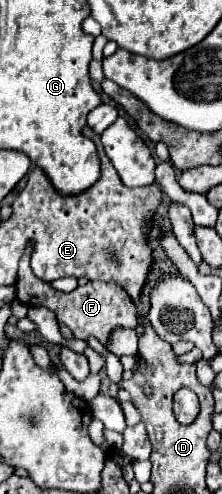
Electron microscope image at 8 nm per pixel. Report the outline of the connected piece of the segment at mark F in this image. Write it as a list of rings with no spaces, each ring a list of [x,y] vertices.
[[[34,243],[26,245],[26,251],[20,259],[20,269],[18,269],[18,281],[16,281],[16,295],[20,303],[26,303],[30,307],[34,305],[44,305],[50,311],[56,313],[56,319],[60,325],[66,325],[76,339],[88,339],[96,337],[100,343],[108,343],[110,335],[114,329],[124,327],[124,329],[136,329],[138,325],[138,309],[132,303],[132,299],[126,295],[126,291],[116,285],[116,283],[102,283],[102,281],[88,281],[86,285],[76,287],[72,293],[62,293],[56,291],[50,283],[38,279],[32,273],[30,267],[30,255],[34,251]]]

